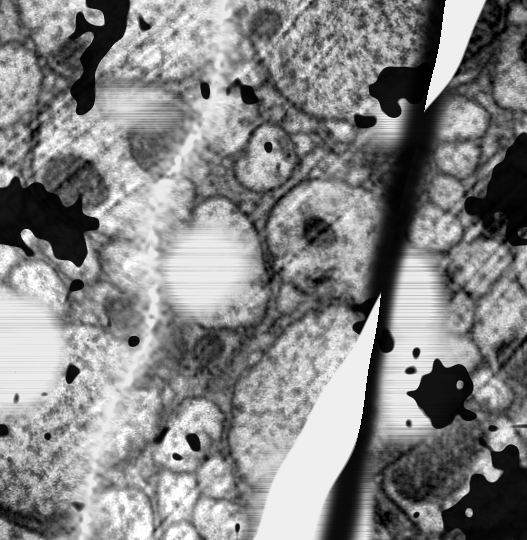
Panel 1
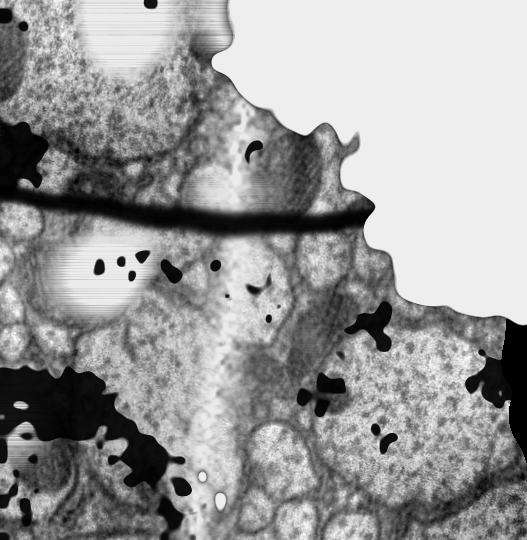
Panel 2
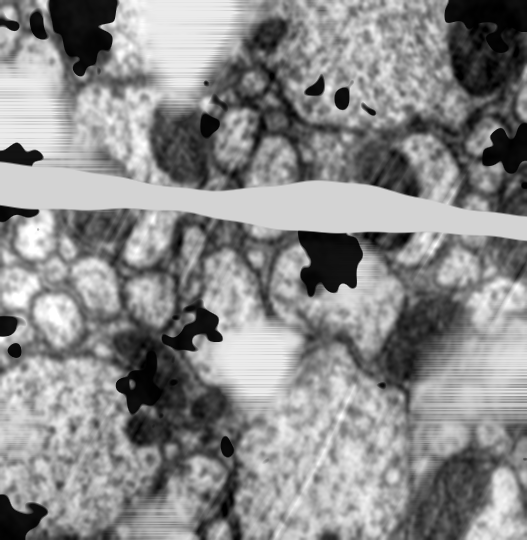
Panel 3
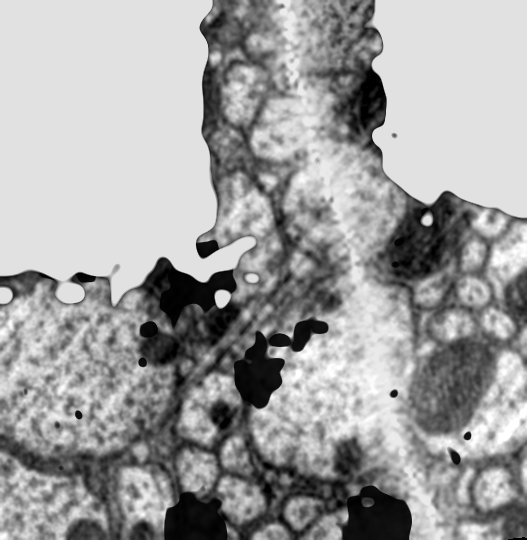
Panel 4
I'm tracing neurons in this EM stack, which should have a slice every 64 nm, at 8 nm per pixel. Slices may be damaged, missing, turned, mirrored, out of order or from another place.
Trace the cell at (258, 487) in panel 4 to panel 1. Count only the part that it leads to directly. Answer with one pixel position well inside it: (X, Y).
(223, 523)

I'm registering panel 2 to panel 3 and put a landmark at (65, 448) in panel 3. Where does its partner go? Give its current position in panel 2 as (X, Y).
(410, 411)

